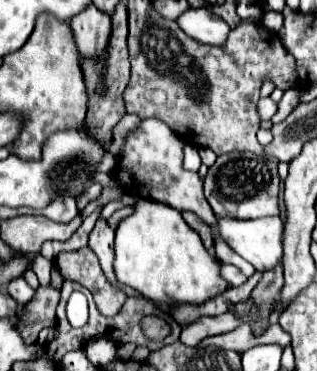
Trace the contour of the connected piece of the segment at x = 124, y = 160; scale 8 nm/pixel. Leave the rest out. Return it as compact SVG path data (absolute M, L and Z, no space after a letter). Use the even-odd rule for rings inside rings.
M141 120L141 124L127 134L125 144L119 154L119 166L117 166L117 180L121 188L129 194L137 194L137 198L147 198L147 200L157 200L163 204L173 206L175 210L191 210L195 212L201 220L205 220L213 228L215 236L215 252L221 262L237 266L245 276L253 276L255 268L243 260L237 252L233 252L219 236L217 236L217 218L209 206L209 202L203 196L203 182L197 172L187 172L183 168L183 146L185 142L169 130L169 126L161 120ZM137 172L137 176L135 176Z

